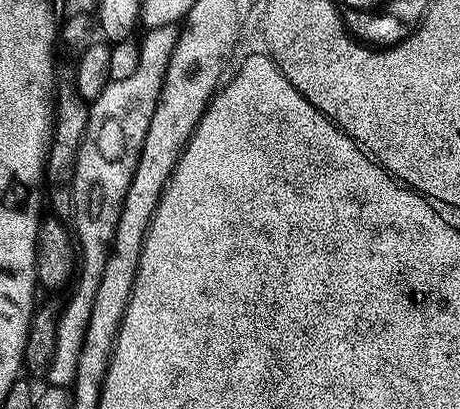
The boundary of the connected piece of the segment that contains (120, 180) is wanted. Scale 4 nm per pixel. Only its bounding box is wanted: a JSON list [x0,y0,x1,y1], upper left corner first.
[44,25,179,386]

